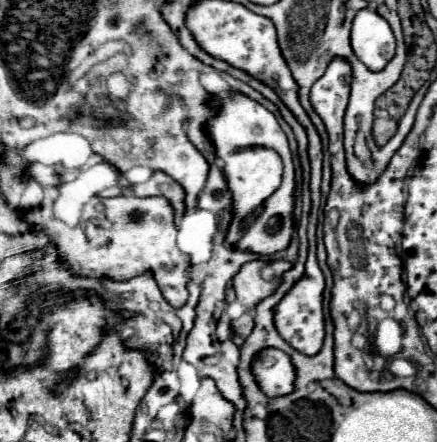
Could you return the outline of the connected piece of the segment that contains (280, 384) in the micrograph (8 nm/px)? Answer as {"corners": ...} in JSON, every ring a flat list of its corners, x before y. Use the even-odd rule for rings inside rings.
{"corners":[[261,349,251,363,251,373,267,397,281,397,293,391,295,367,279,349]]}

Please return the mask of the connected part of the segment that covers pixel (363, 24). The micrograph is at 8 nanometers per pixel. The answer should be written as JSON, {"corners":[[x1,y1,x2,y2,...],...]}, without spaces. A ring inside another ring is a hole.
{"corners":[[361,9,351,27,351,47,369,71,381,71,395,55,395,37,389,23,373,9]]}

